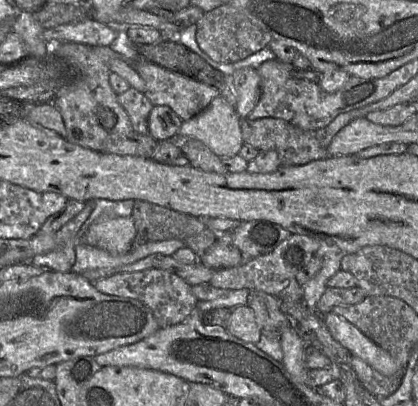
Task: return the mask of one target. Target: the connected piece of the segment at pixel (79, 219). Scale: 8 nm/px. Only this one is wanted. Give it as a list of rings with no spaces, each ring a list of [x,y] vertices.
[[[95,201],[85,203],[84,209],[55,233],[56,249],[31,259],[30,263],[44,271],[70,272],[75,263],[75,246],[79,242],[79,230],[96,206]]]

